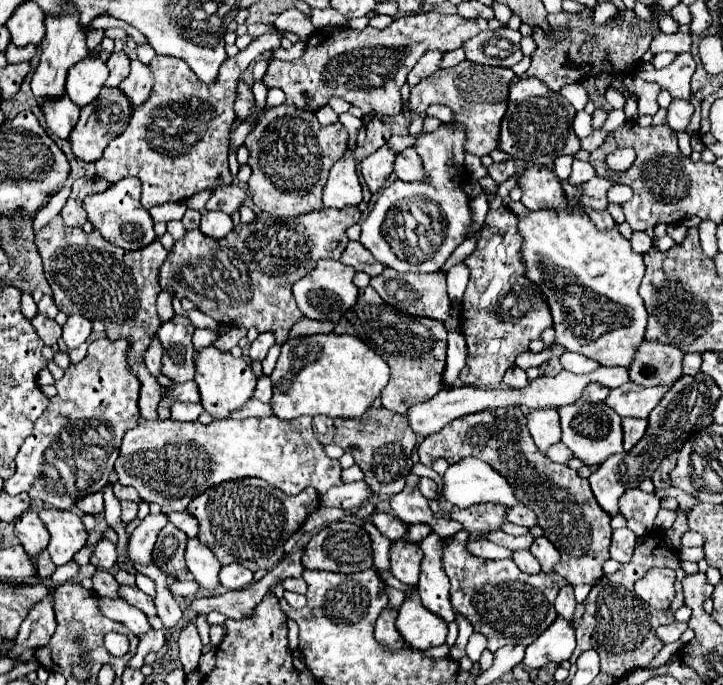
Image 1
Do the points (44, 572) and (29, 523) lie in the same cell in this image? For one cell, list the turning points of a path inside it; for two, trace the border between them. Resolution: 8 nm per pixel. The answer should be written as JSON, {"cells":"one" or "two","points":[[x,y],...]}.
{"cells":"two","points":[[36,568],[40,554],[44,552],[44,550],[47,550]]}

